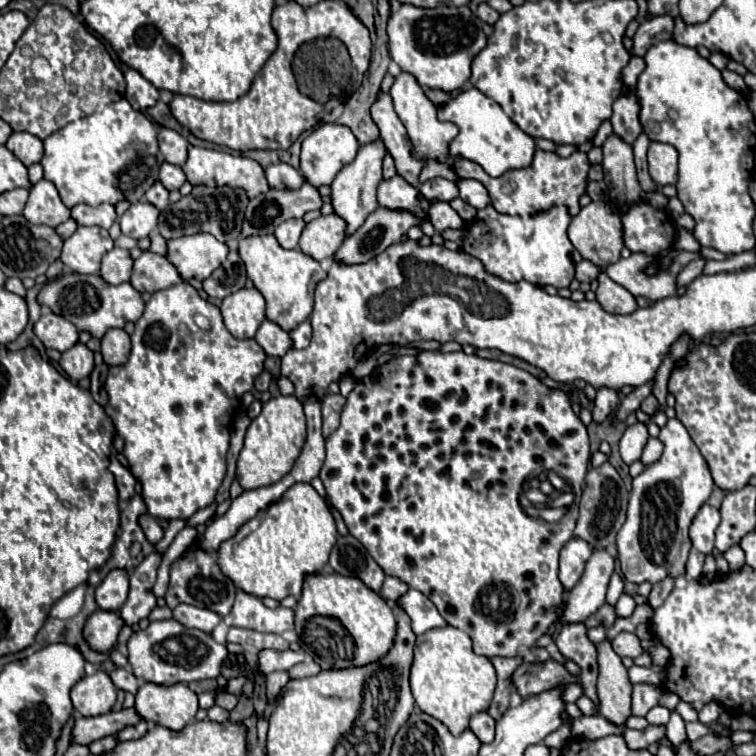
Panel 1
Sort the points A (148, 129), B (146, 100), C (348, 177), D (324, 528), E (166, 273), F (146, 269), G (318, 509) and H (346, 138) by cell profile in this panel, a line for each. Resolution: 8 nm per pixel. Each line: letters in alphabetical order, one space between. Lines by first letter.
A
B
C
D G
E F
H

